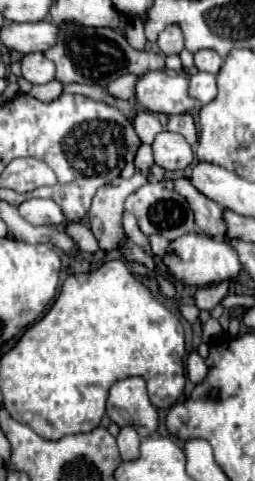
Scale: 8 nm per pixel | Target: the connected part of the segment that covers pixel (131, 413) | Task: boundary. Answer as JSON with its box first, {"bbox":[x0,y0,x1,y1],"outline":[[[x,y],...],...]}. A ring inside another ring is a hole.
{"bbox":[106,377,158,437],"outline":[[[128,377],[112,385],[106,415],[120,427],[134,425],[140,437],[158,431],[158,409],[150,403],[142,377]]]}

